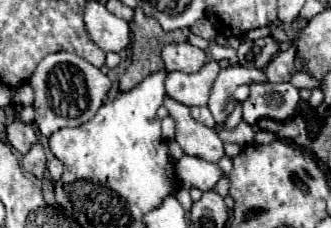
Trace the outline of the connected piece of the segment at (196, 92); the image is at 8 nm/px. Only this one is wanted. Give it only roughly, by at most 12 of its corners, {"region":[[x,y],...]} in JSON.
{"region":[[217,61],[197,73],[171,71],[165,91],[193,107],[207,105]]}

